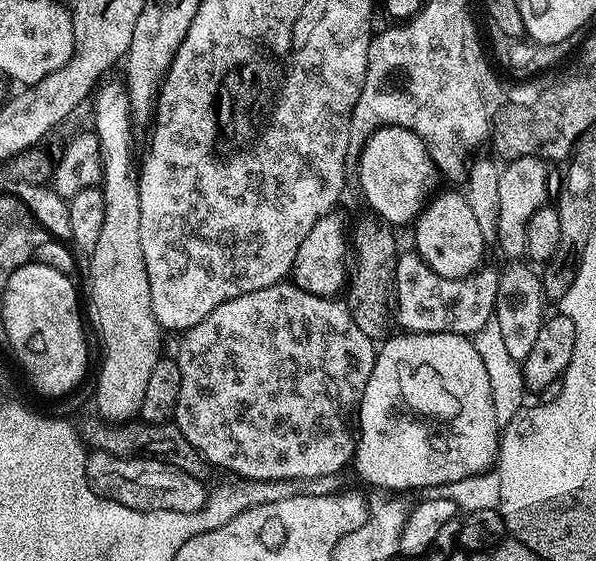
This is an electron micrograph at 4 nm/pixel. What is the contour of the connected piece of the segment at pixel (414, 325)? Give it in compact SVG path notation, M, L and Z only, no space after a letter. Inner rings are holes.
M414 250L401 251L396 258L396 299L394 301L394 320L401 324L404 332L445 332L459 336L475 337L476 333L486 327L493 319L495 310L496 291L498 280L487 280L481 274L464 276L460 280L440 280L436 284L428 284L430 273L428 263Z

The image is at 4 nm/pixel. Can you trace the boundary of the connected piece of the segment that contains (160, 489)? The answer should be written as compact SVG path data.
M92 450L88 452L88 461L84 463L84 473L88 476L88 484L98 495L139 512L154 510L193 512L202 507L209 494L209 489L204 488L206 486L204 480L172 468L162 460L125 458Z

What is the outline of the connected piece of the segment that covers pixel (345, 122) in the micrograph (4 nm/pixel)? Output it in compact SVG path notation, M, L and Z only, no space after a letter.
M190 28L186 30L186 38L182 38L182 46L178 46L178 54L174 54L174 62L170 70L164 76L164 84L160 87L160 94L156 97L156 111L152 128L152 153L144 160L144 166L138 172L140 186L140 205L142 206L142 258L146 262L146 278L150 278L150 302L154 310L154 318L161 329L173 328L176 334L183 334L193 328L210 310L218 310L222 302L230 298L238 298L247 292L262 290L266 286L274 286L281 283L291 273L292 263L298 254L298 246L310 234L310 230L326 215L333 211L332 208L340 200L344 192L344 163L350 160L348 143L350 142L350 118L354 106L358 102L358 94L362 94L362 86L366 78L366 66L368 65L368 51L372 45L374 28Z

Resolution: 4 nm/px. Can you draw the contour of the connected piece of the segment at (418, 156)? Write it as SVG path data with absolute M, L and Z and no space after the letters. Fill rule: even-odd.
M378 128L364 144L358 157L360 192L368 199L375 215L389 226L411 225L424 211L434 190L438 167L432 160L428 145L418 134L405 128Z

